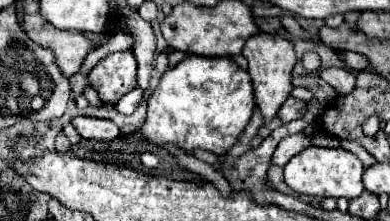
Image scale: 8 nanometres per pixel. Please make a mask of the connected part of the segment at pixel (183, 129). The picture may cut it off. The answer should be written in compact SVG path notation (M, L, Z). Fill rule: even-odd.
M187 55L179 65L163 73L149 97L147 121L141 131L153 145L173 145L185 151L201 147L221 157L237 143L253 109L251 77L231 57Z

